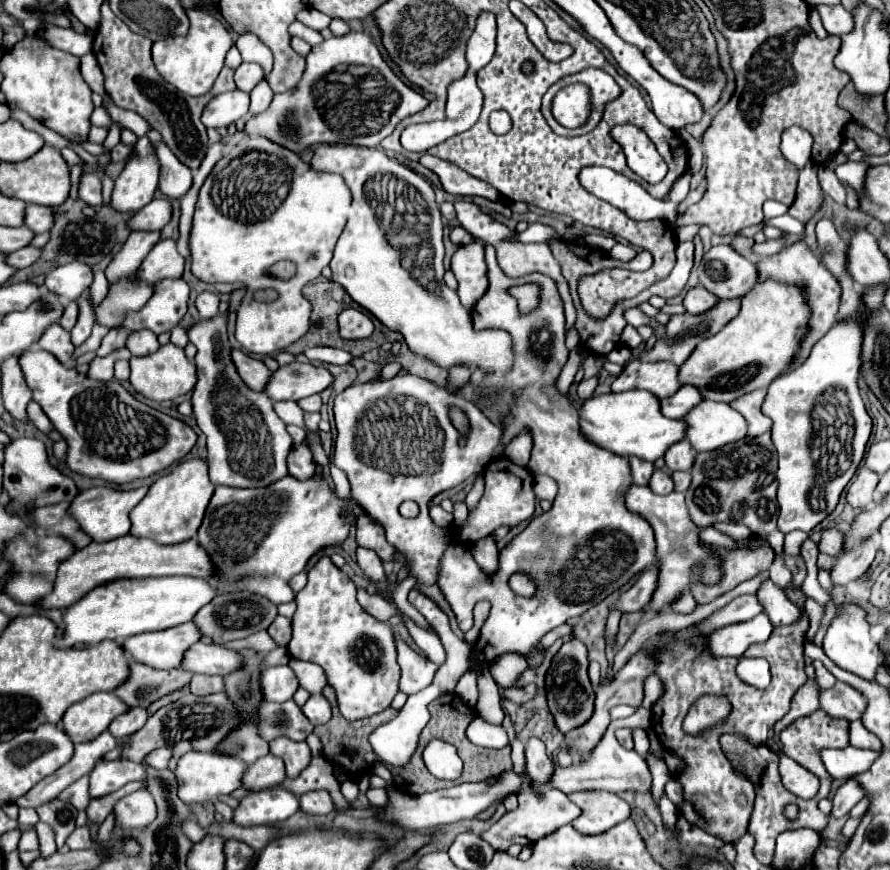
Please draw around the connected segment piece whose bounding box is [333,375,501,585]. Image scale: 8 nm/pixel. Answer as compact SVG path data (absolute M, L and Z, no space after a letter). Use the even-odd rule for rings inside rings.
M415 375L355 383L335 397L333 411L339 431L333 465L347 475L351 495L365 513L385 527L387 541L405 555L419 583L433 585L439 575L439 559L451 537L447 529L431 521L429 501L437 493L461 485L469 475L481 473L501 441L501 429L471 401ZM451 405L461 407L471 421L467 447L459 447L459 431L447 415ZM407 499L415 501L421 509L415 518L405 518L399 513L399 505Z

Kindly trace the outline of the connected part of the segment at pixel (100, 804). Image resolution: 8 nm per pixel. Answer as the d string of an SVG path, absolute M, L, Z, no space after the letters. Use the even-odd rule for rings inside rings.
M133 781L127 783L125 787L121 787L119 791L111 793L111 795L105 795L105 797L101 797L101 799L93 799L93 801L89 803L89 807L87 807L89 819L101 823L101 821L111 813L111 809L115 807L115 801L119 801L119 799L123 799L125 795L131 795L133 791L137 791L141 788L143 788L141 781Z

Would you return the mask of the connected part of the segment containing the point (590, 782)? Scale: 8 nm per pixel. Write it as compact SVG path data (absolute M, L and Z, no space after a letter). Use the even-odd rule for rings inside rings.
M640 707L628 718L612 720L605 737L595 747L595 751L591 755L587 755L583 761L575 763L567 769L559 767L553 775L551 785L555 789L563 789L563 793L575 793L575 791L611 791L611 793L641 791L641 793L645 793L647 789L651 789L651 773L649 773L645 759L639 753L627 751L623 745L619 745L614 734L616 728L628 727L646 730L651 726L651 717L652 711L650 709Z

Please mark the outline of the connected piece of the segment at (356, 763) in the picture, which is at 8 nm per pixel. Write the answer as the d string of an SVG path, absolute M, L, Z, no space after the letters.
M325 687L325 689L323 689L323 695L327 697L327 701L329 701L331 707L333 707L333 717L331 717L331 721L325 723L325 725L321 725L321 727L315 727L315 735L317 735L317 737L321 739L321 743L323 743L325 757L327 757L333 765L343 767L349 775L367 769L369 765L375 763L375 753L373 753L373 749L371 749L369 741L367 741L367 735L369 735L373 729L377 729L379 725L383 725L383 719L393 719L393 717L397 715L397 711L393 711L393 709L385 709L385 711L373 715L371 719L347 721L347 719L343 719L343 715L341 715L339 709L337 709L335 691L333 691L331 687Z

